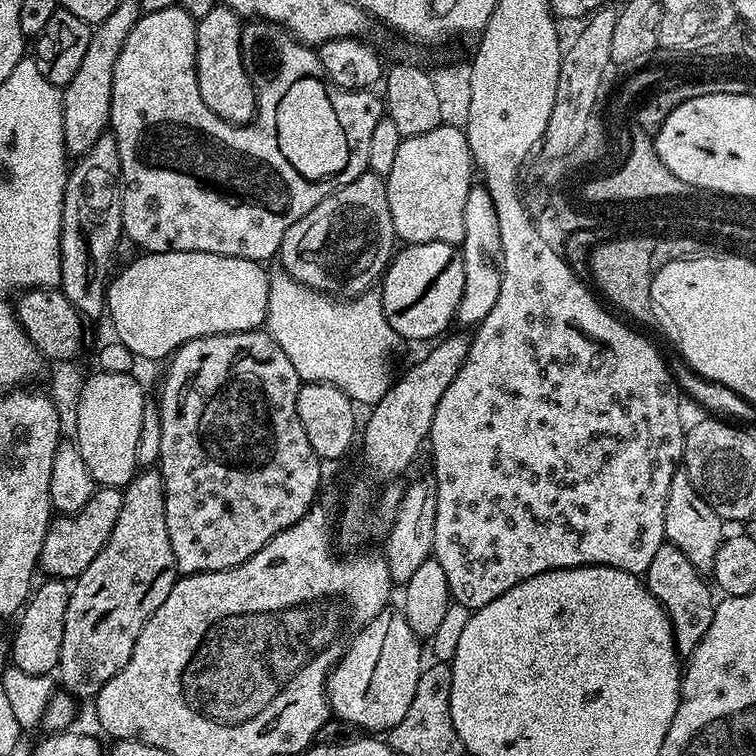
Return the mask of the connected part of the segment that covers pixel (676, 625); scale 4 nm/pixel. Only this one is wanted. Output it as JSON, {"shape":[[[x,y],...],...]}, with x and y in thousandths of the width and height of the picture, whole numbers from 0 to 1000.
{"shape":[[[881,717],[870,728],[870,733],[865,733],[865,739],[860,743],[854,758],[854,771],[860,786],[865,786],[865,791],[877,802],[878,810],[886,817],[896,864],[905,870],[914,868],[923,849],[929,849],[929,839],[939,833],[939,823],[944,823],[948,795],[942,794],[943,779],[938,769],[922,751],[913,749],[913,738],[907,738],[902,728]]]}

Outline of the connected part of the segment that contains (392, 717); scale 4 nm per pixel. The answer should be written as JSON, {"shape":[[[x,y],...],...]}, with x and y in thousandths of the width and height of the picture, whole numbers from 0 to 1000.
{"shape":[[[515,802],[505,806],[460,853],[460,861],[434,893],[434,935],[438,946],[456,959],[483,963],[487,971],[508,971],[542,939],[548,913],[553,913],[557,843],[542,833],[533,808]]]}

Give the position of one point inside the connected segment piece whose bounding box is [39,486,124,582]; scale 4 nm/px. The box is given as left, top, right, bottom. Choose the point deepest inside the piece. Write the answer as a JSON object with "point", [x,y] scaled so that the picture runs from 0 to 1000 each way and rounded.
{"point":[95,717]}

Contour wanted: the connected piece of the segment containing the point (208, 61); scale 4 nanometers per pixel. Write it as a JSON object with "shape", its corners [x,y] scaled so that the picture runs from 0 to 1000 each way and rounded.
{"shape":[[[295,3],[287,4],[272,24],[259,28],[259,97],[267,135],[272,135],[288,156],[306,164],[333,163],[339,155],[339,116],[323,83],[320,22]]]}

